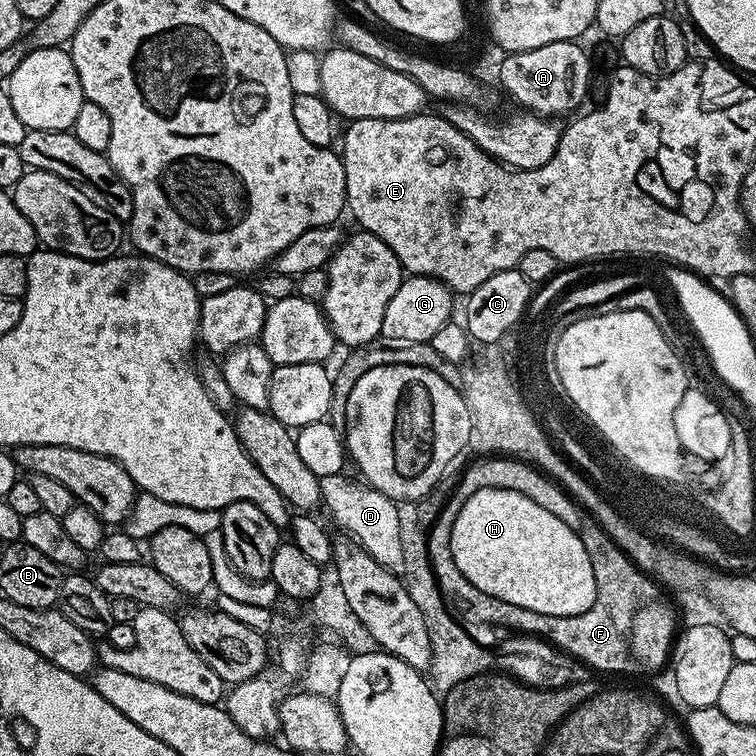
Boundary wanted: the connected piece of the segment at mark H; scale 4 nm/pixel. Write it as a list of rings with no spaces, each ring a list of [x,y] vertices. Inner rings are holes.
[[[478,490],[478,494],[462,506],[458,518],[454,518],[450,550],[454,554],[454,562],[458,562],[458,570],[462,570],[478,590],[494,598],[502,598],[502,602],[510,602],[516,608],[534,612],[537,617],[582,614],[590,610],[596,597],[590,555],[586,554],[586,546],[582,546],[579,533],[566,526],[562,518],[554,518],[550,510],[542,510],[538,502],[530,502],[530,498],[514,490]]]

